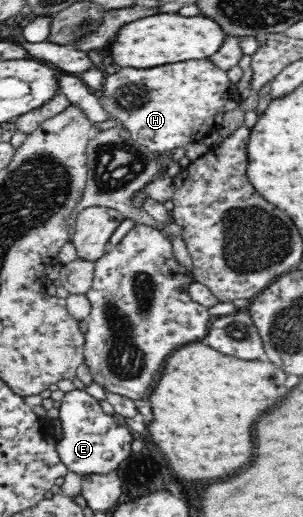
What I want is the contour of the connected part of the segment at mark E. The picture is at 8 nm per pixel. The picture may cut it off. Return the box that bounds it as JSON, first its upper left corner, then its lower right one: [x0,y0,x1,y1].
[57,389,134,476]

